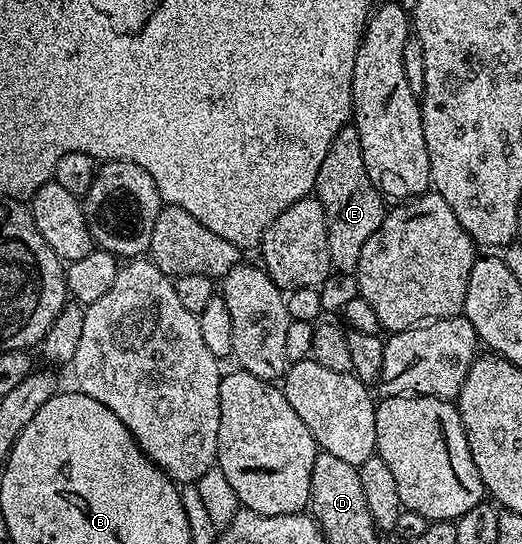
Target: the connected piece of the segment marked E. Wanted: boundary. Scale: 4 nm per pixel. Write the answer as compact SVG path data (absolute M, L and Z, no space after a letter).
M353 124L345 125L333 140L329 152L325 156L325 164L321 164L321 172L317 172L317 180L313 191L319 199L321 208L325 208L327 235L329 236L329 256L332 267L343 274L355 272L361 260L361 250L365 240L381 228L383 218L388 212L384 195L369 180L369 172L365 168L365 156L361 152L361 136Z

